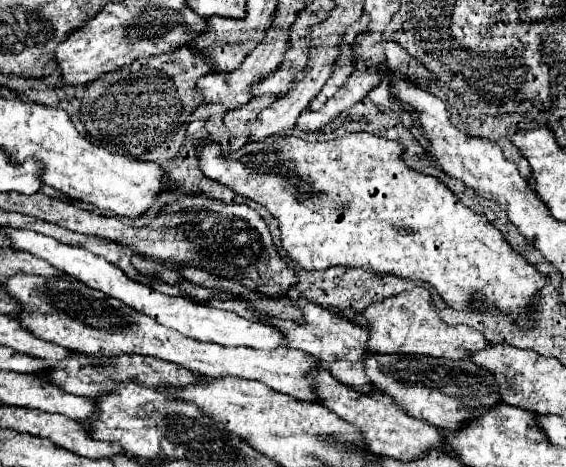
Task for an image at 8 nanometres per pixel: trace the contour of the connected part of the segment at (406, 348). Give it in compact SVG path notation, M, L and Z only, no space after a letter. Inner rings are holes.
M417 286L411 292L401 292L371 304L363 310L363 326L369 330L367 346L371 354L417 354L461 360L467 352L475 352L487 346L487 340L481 332L469 326L447 326L441 322L425 286Z

